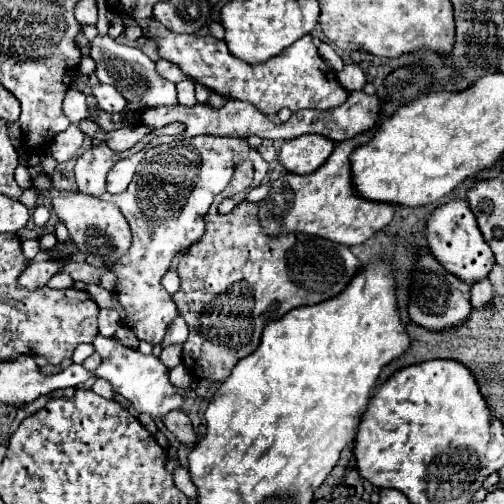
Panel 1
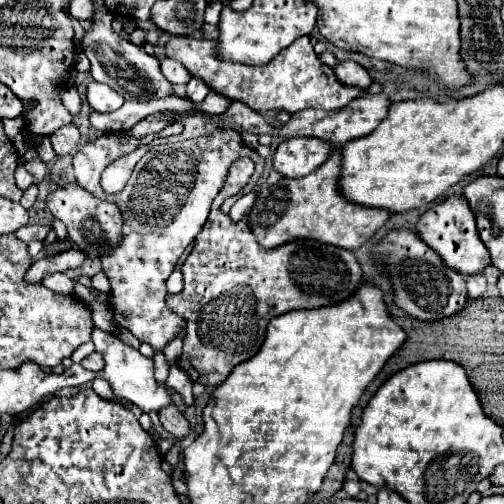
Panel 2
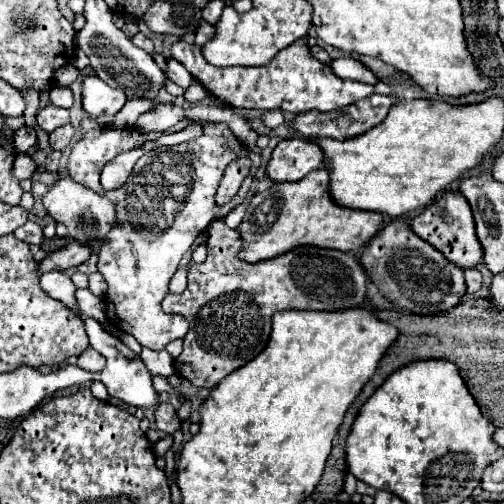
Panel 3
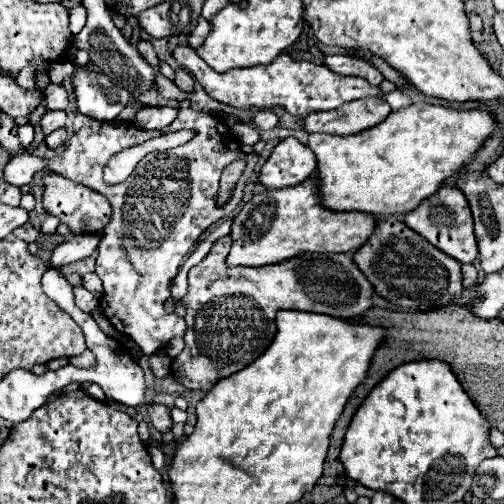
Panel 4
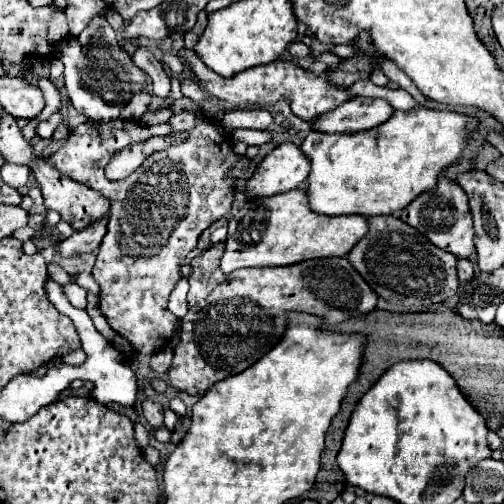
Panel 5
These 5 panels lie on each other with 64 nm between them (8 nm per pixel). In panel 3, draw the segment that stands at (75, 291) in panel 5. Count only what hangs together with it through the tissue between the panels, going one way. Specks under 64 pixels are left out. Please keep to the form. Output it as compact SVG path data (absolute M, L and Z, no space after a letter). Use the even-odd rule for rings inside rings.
M88 288L76 290L76 300L78 300L78 306L80 306L80 310L84 314L94 316L96 320L100 320L100 318L106 316L106 312L104 312L104 300L96 298Z

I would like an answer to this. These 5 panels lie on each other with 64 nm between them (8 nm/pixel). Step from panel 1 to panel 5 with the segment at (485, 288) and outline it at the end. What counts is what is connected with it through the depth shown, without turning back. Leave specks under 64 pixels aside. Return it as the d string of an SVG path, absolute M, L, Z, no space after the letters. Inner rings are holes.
M460 258L460 260L456 262L456 270L458 270L460 282L472 280L472 276L474 276L474 266L472 266L472 262L470 262L468 258Z

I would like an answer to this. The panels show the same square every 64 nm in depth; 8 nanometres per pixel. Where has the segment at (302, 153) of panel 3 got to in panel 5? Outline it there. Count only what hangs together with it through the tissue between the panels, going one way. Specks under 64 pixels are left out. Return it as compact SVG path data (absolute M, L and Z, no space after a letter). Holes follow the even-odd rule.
M284 142L278 144L254 170L252 178L244 186L248 200L284 194L302 188L308 178L308 160L298 146Z

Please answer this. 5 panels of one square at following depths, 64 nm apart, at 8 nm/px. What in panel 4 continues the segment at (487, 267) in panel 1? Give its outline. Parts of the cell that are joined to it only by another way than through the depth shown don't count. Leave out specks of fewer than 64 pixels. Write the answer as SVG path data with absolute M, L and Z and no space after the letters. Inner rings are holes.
M442 184L442 188L434 196L428 196L420 206L416 206L412 212L408 212L404 222L412 230L420 232L420 236L424 236L430 244L434 244L442 252L448 252L460 264L472 264L478 256L470 206L468 206L466 196L456 186Z

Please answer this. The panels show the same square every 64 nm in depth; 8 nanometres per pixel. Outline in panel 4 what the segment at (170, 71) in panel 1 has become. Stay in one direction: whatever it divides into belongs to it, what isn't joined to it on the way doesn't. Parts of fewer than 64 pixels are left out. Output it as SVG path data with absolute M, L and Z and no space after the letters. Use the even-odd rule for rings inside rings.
M178 70L176 72L176 86L182 92L194 92L196 90L196 80L186 70Z

